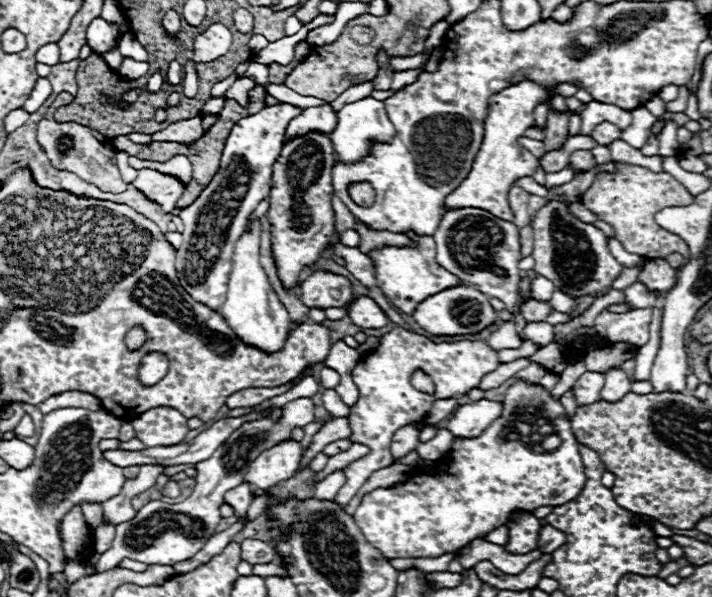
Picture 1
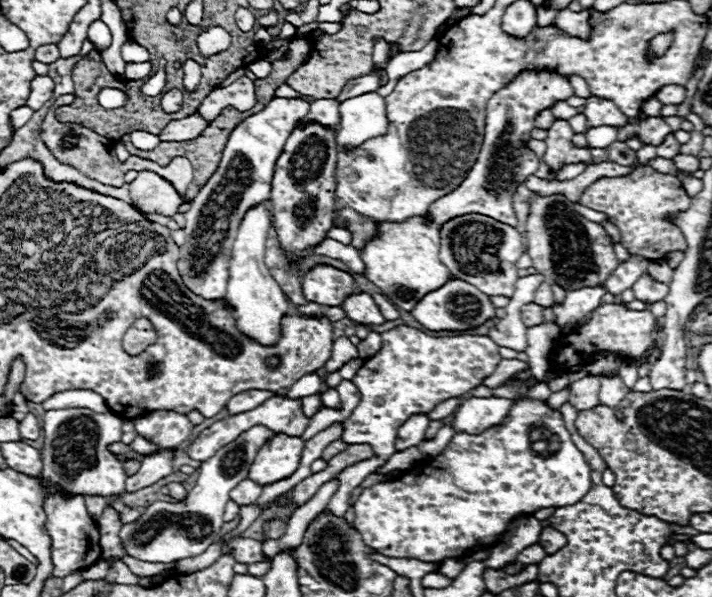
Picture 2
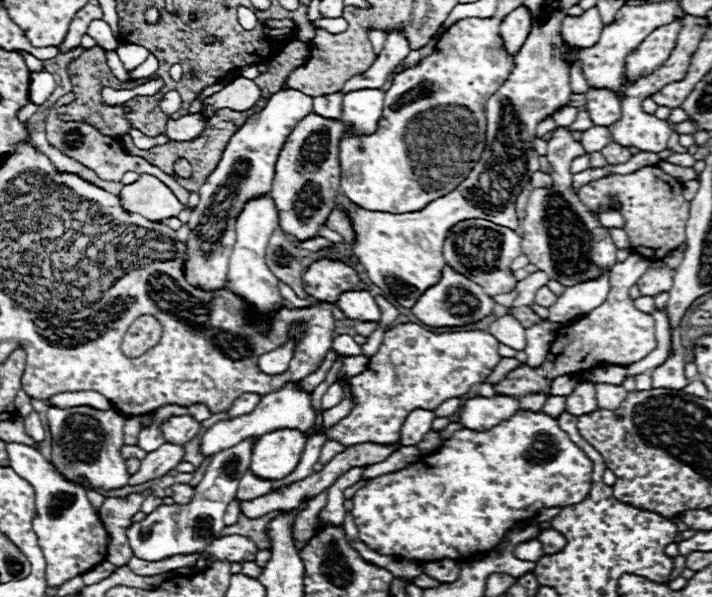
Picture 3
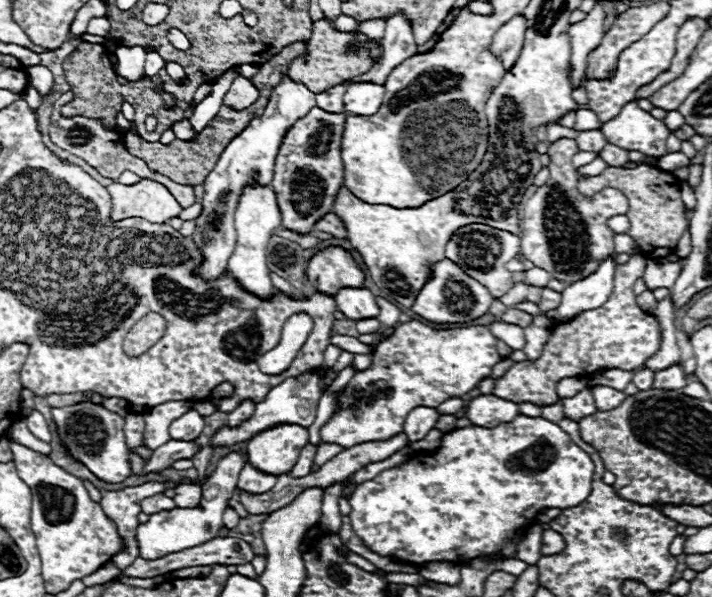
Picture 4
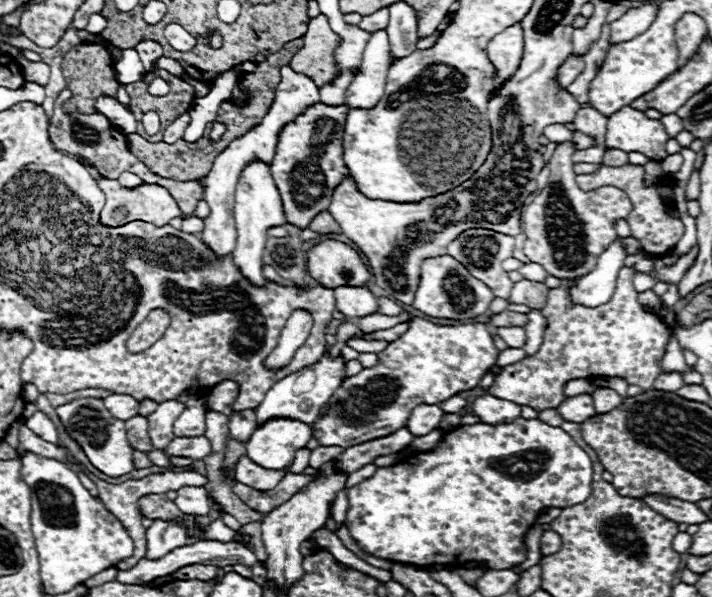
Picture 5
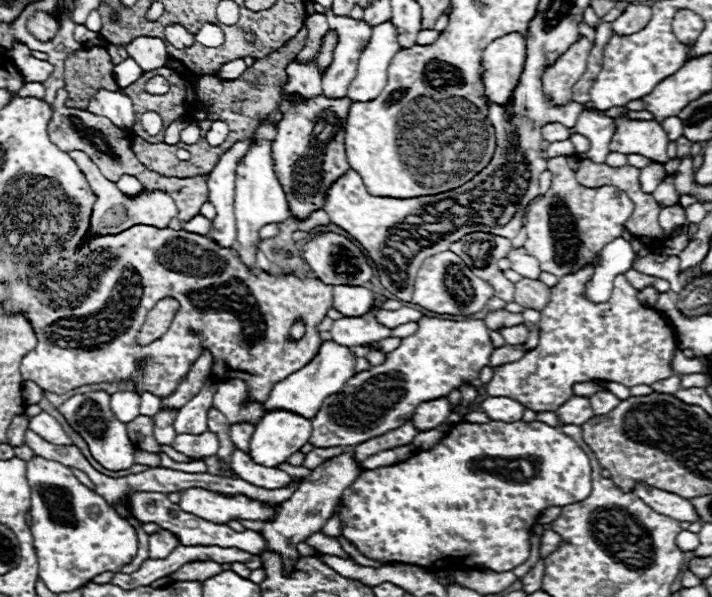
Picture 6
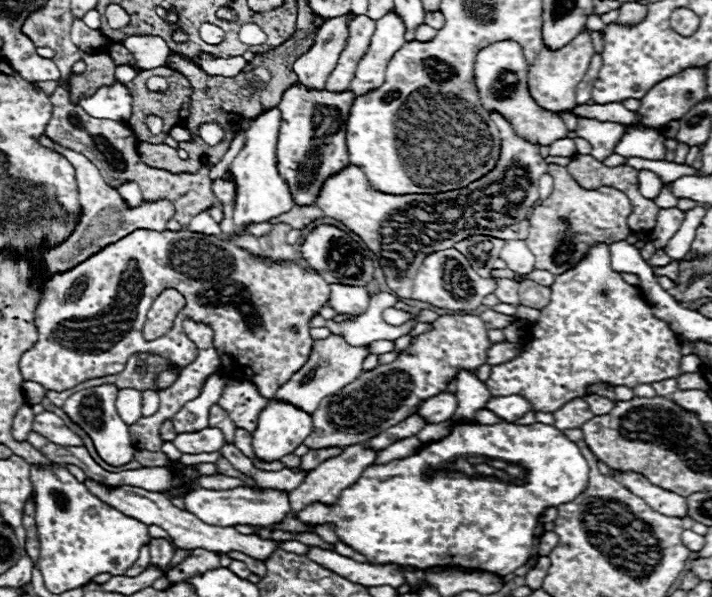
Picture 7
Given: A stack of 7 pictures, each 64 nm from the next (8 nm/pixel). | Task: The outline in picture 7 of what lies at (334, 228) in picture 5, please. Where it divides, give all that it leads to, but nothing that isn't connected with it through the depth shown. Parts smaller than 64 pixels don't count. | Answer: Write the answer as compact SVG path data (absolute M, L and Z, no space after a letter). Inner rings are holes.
M294 206L288 214L282 214L280 218L272 218L272 224L276 222L286 222L290 224L292 228L306 228L310 222L318 220L318 218L324 218L324 212L318 208L318 206L306 206L306 208L300 208L300 206Z

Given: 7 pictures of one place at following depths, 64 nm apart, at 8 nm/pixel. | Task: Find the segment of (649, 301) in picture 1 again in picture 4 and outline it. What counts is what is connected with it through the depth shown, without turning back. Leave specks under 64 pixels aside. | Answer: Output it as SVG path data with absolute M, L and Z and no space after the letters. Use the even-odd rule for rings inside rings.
M650 260L644 272L644 284L646 290L654 290L654 288L670 288L674 284L674 280L678 278L682 268L682 260L680 262L666 262L666 260Z

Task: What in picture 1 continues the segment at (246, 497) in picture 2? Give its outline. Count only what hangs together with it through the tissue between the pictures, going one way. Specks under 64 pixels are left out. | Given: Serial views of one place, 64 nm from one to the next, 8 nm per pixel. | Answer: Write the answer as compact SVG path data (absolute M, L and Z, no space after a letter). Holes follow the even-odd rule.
M244 482L244 484L232 488L224 494L224 504L230 504L234 508L234 516L238 516L238 518L246 514L252 500L254 500L252 498L252 486L248 482Z

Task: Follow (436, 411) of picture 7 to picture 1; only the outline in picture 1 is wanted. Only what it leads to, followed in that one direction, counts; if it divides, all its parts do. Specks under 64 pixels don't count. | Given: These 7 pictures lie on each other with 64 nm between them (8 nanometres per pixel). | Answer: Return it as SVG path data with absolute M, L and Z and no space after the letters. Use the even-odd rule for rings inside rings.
M414 422L412 426L404 426L404 430L398 430L392 438L392 446L390 446L390 452L392 452L392 458L398 460L406 454L410 454L412 450L416 450L418 446L418 436L420 436L420 426L422 422Z

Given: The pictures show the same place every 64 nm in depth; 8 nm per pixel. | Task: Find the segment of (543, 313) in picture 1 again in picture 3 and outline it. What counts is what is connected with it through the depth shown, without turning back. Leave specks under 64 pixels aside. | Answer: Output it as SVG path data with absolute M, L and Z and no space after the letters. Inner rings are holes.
M530 306L516 308L516 310L514 310L514 316L516 316L516 320L520 320L520 324L522 324L524 328L530 328L530 326L534 326L534 324L538 324L538 322L542 320Z

